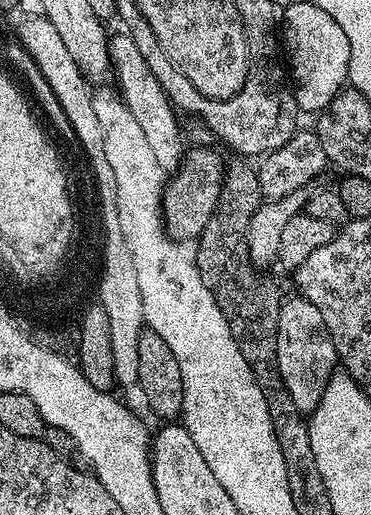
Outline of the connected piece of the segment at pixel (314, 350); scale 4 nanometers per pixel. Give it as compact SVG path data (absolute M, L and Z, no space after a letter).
M295 295L293 299L287 299L283 303L278 319L278 369L288 394L292 394L292 402L296 402L303 414L309 414L316 410L326 383L335 375L339 358L334 348L334 337L327 330L320 310L316 310L316 306L312 306L312 302L308 302L303 296Z

